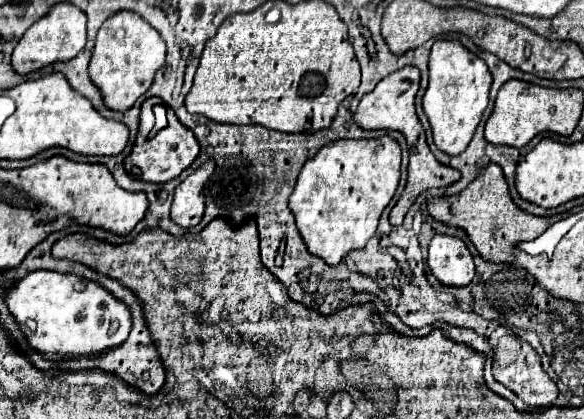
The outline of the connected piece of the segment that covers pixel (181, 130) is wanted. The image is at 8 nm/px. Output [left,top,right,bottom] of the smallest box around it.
[125,98,199,182]

